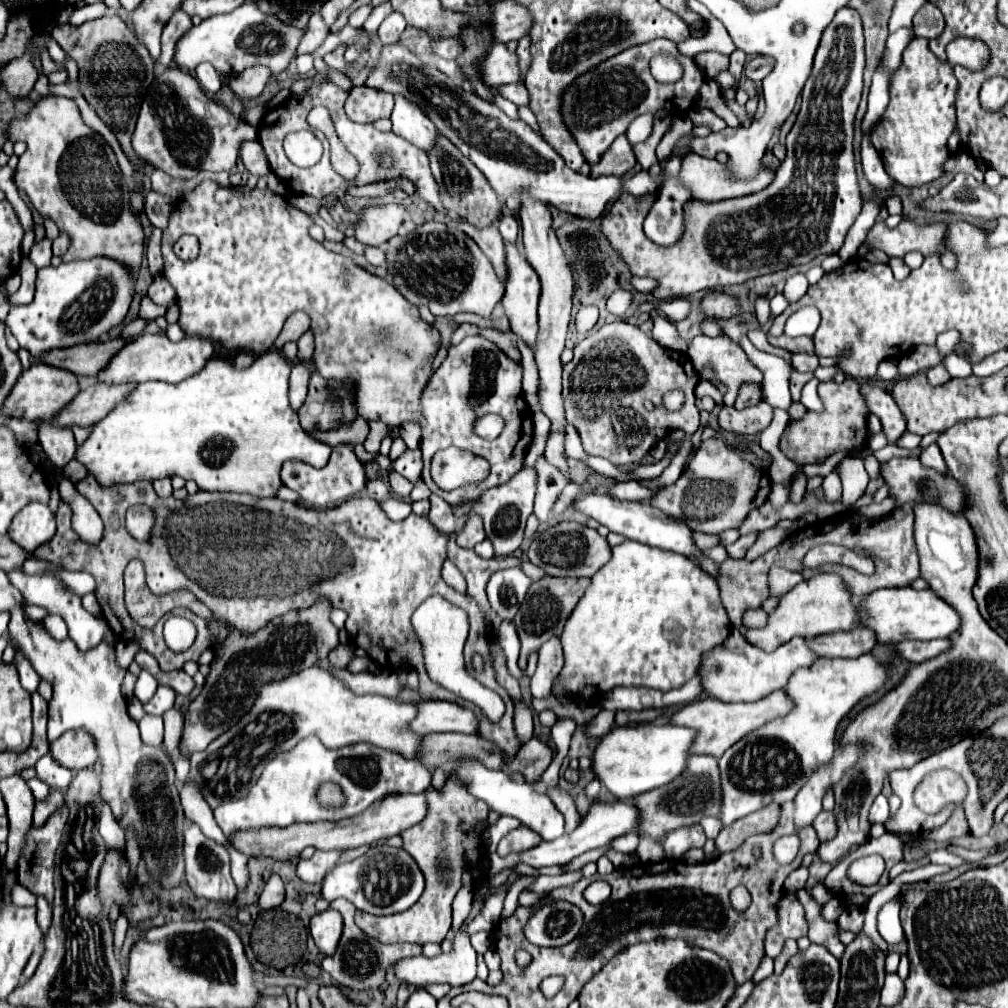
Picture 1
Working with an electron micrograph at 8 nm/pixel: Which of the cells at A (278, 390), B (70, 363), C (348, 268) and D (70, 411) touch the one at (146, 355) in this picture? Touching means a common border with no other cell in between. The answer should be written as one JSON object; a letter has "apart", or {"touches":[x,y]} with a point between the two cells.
{"A":{"touches":[178,381]},"B":{"touches":[111,359]},"C":{"touches":[203,334]},"D":{"touches":[116,382]}}

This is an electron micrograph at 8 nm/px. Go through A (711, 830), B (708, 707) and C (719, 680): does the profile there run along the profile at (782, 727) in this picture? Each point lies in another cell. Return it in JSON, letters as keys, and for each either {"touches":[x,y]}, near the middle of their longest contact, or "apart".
{"A":{"touches":[720,821]},"B":{"touches":[763,725]},"C":{"touches":[801,668]}}

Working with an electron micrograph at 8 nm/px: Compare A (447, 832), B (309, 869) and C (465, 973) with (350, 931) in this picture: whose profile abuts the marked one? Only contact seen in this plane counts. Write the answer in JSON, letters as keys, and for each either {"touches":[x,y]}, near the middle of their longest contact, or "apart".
{"A":{"touches":[378,939]},"B":"apart","C":{"touches":[407,957]}}

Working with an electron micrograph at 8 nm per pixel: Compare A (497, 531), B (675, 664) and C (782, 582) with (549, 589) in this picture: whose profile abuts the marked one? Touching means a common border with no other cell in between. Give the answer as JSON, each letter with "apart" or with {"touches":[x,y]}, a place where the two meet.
{"A":"apart","B":{"touches":[575,607]},"C":"apart"}

